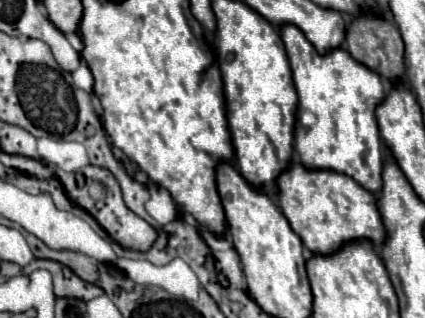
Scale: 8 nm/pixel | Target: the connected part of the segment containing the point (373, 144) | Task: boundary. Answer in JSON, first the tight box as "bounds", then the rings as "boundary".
{"bounds":[280,25,386,193],"boundary":[[[282,25],[280,35],[298,93],[294,151],[298,151],[300,163],[342,171],[368,191],[378,193],[382,189],[384,151],[374,111],[386,95],[380,75],[358,63],[344,47],[320,55],[296,25]]]}

